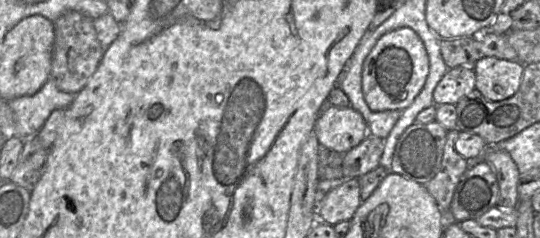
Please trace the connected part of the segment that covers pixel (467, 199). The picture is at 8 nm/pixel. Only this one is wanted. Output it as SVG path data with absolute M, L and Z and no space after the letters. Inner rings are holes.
M478 160L477 164L467 169L459 180L450 205L450 211L455 222L476 220L489 209L497 207L499 185L492 166L485 160Z

